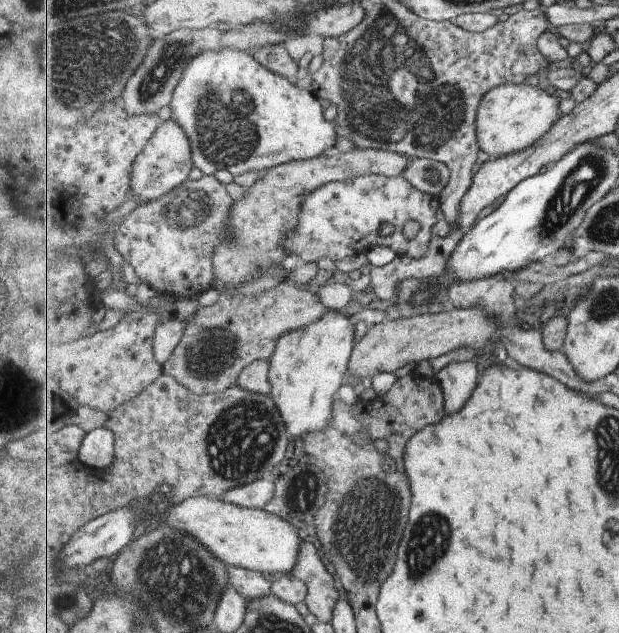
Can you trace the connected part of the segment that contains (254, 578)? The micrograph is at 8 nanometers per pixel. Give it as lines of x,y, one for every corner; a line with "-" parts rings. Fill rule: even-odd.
228,566
232,586
244,597
247,603
260,601
262,597
272,597
273,583
270,583
262,573
240,566

